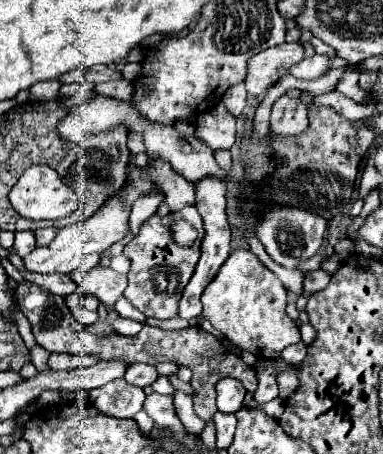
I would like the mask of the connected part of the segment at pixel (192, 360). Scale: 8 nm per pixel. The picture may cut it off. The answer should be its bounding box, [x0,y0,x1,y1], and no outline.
[16,282,256,422]

